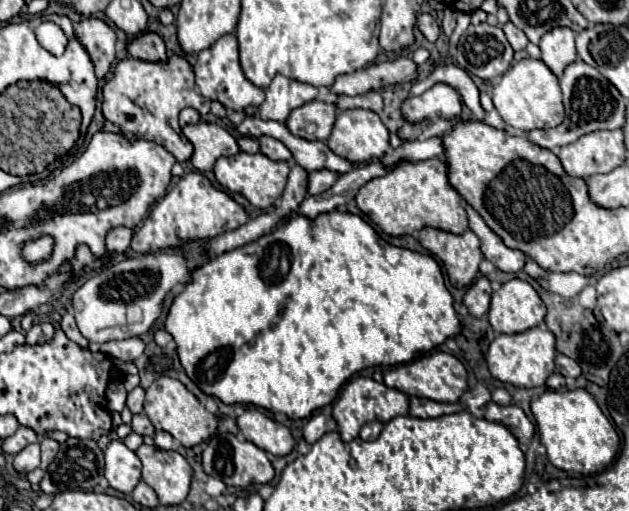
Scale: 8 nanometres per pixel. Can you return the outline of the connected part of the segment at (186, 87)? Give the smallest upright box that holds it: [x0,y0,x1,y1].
[102,55,210,161]

